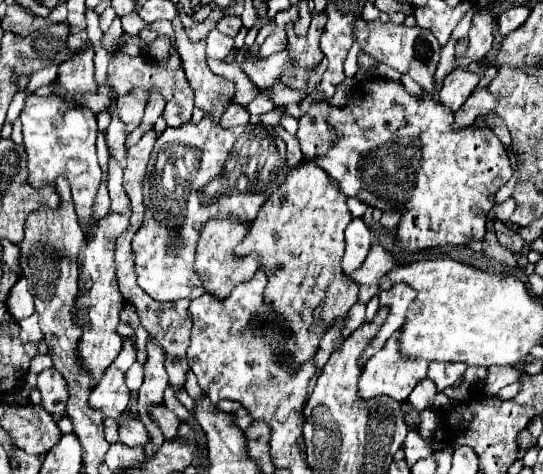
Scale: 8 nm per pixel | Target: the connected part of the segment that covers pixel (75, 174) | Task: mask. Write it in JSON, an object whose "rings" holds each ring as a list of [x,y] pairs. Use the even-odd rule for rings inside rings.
{"rings":[[[29,95],[19,119],[23,123],[23,139],[29,157],[29,183],[39,189],[43,183],[53,183],[59,175],[67,177],[75,211],[83,229],[89,233],[97,225],[97,221],[91,221],[91,213],[101,181],[101,167],[95,153],[97,117],[89,109],[67,107],[55,95]]]}

